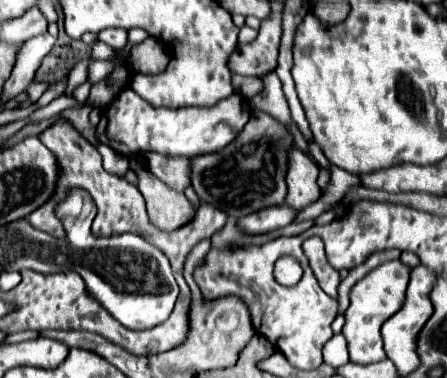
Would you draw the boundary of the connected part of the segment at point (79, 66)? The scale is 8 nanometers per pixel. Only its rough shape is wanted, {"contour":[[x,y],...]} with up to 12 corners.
{"contour":[[89,58],[78,62],[68,75],[66,95],[87,81]]}

